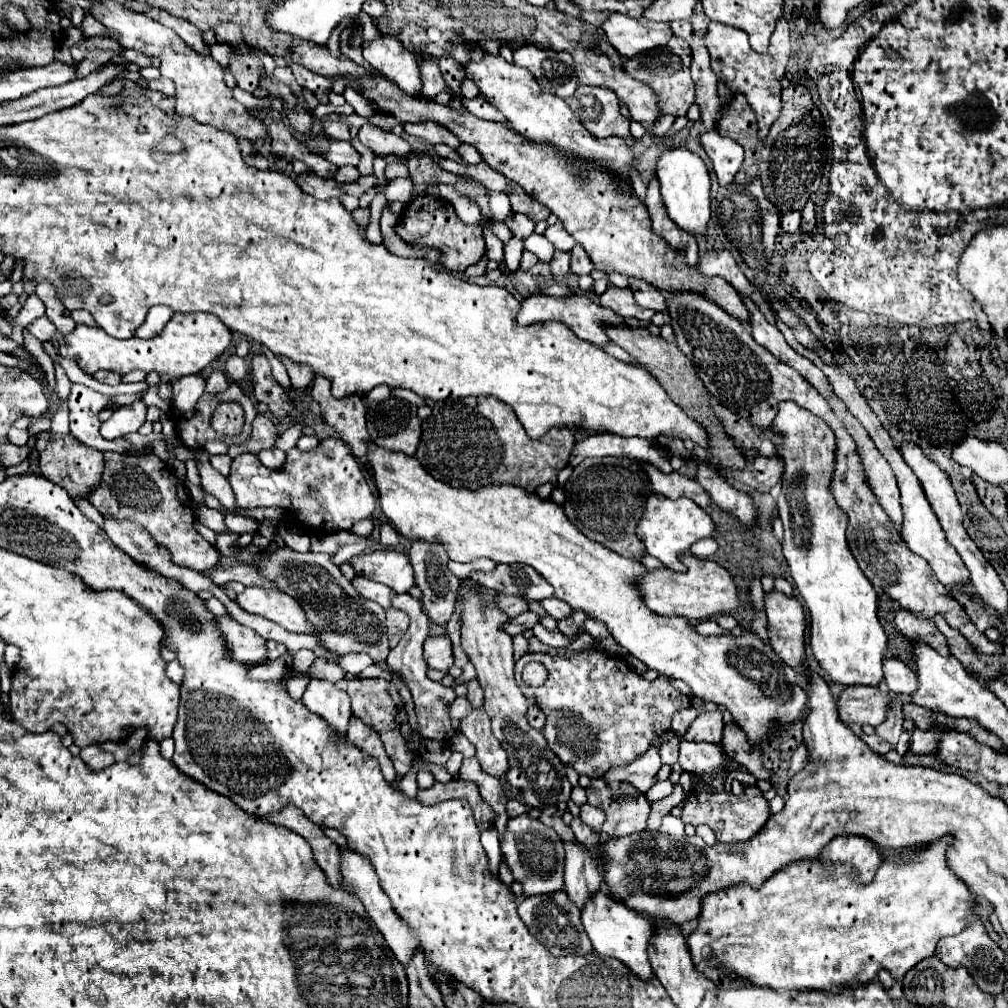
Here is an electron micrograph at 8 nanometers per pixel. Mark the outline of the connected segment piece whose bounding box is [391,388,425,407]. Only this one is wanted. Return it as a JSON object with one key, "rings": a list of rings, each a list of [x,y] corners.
{"rings":[[[397,388],[392,392],[391,396],[407,401],[407,403],[411,403],[411,405],[415,405],[417,407],[425,404],[421,397],[409,389]]]}

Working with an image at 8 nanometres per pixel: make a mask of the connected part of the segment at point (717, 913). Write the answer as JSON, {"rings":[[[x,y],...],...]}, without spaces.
{"rings":[[[935,841],[935,845],[931,845],[931,849],[923,849],[923,853],[911,853],[907,861],[883,861],[883,865],[879,867],[875,879],[867,885],[863,885],[855,873],[855,869],[851,869],[851,865],[843,865],[843,863],[831,863],[825,859],[803,859],[797,863],[791,863],[787,867],[783,867],[779,873],[775,873],[773,877],[769,877],[761,889],[751,889],[751,885],[743,883],[743,885],[735,885],[731,889],[723,889],[717,893],[709,893],[703,897],[703,909],[701,909],[701,921],[697,925],[697,929],[687,937],[687,945],[693,957],[693,963],[699,965],[705,959],[715,959],[719,967],[735,973],[741,979],[747,979],[751,985],[769,985],[775,991],[829,991],[834,994],[842,993],[848,985],[859,983],[859,985],[867,985],[867,981],[875,981],[877,973],[881,969],[891,971],[891,975],[901,981],[905,977],[905,973],[915,967],[919,961],[933,957],[935,955],[935,947],[937,941],[941,937],[947,935],[955,935],[959,931],[965,929],[965,925],[969,925],[979,917],[979,911],[975,907],[975,897],[973,893],[967,889],[967,885],[963,885],[963,881],[959,881],[959,877],[955,877],[955,873],[951,873],[951,867],[947,865],[947,841]]]}

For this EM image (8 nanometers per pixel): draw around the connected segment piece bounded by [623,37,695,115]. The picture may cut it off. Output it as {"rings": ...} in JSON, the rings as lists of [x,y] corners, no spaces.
{"rings":[[[673,37],[665,47],[643,53],[641,57],[635,59],[627,59],[623,67],[631,77],[645,81],[647,85],[653,87],[653,91],[659,95],[659,105],[663,113],[687,115],[689,107],[695,103],[695,85],[689,75],[689,65],[691,65],[691,47],[687,45],[685,39]]]}

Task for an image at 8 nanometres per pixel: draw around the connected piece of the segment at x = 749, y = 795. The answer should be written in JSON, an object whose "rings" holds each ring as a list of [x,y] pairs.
{"rings":[[[717,773],[713,777],[703,777],[703,781],[707,781],[713,787],[713,791],[711,793],[691,791],[687,797],[687,805],[683,807],[681,819],[685,823],[693,823],[695,827],[701,823],[709,825],[715,831],[717,841],[721,841],[721,843],[747,841],[767,823],[771,809],[767,805],[767,799],[763,797],[763,793],[757,787],[745,787],[743,795],[727,795],[725,791],[721,791],[721,777],[723,775],[725,773]]]}

